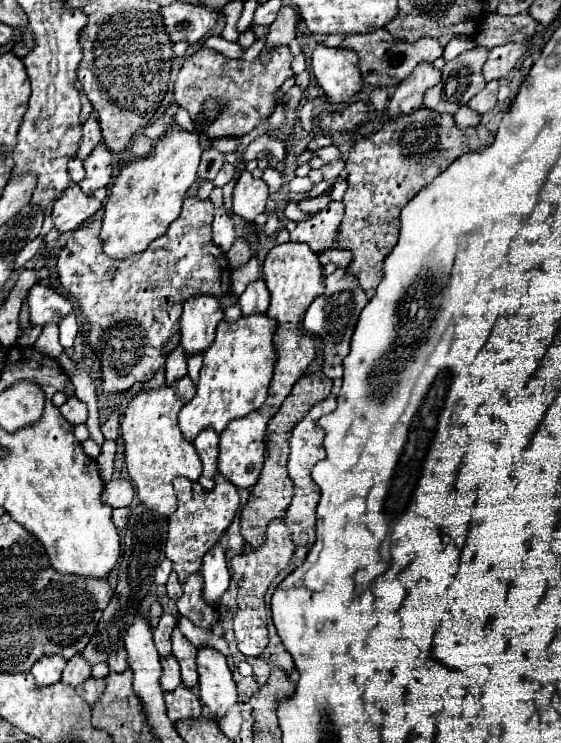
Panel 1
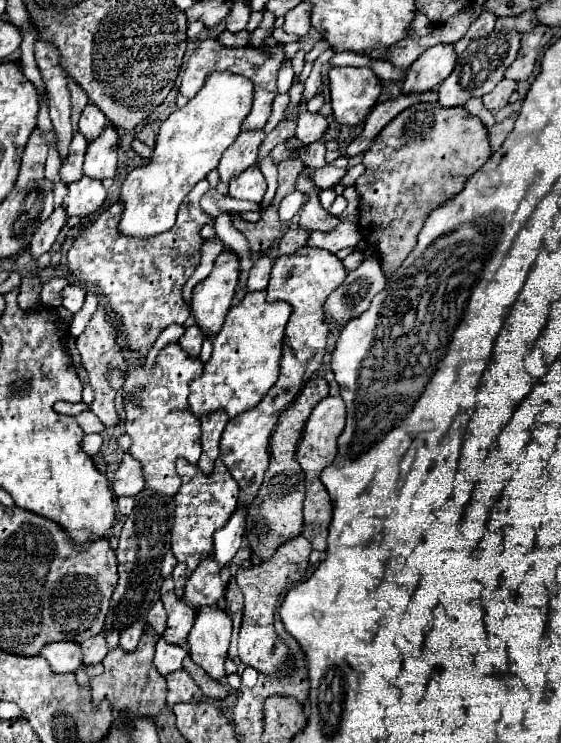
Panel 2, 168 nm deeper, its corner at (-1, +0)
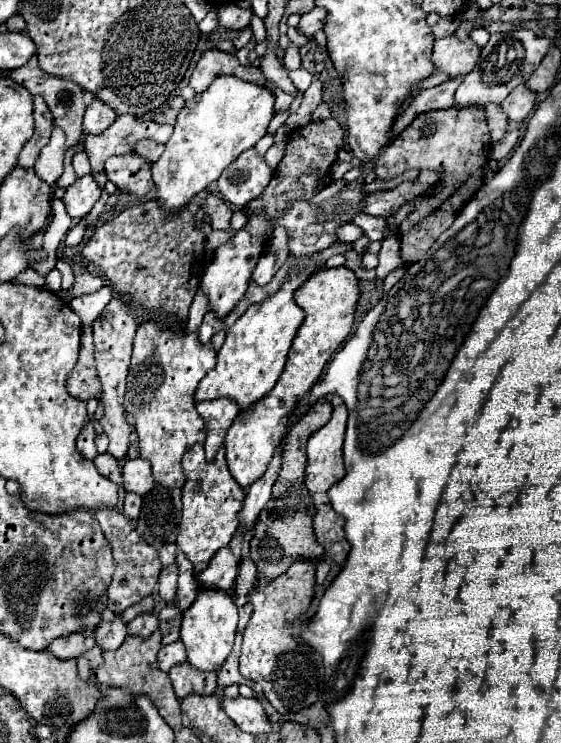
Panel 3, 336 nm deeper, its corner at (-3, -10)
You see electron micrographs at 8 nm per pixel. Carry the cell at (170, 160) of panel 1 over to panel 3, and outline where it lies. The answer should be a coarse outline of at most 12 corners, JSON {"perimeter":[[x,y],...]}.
{"perimeter":[[217,77],[177,115],[151,165],[165,211],[251,149],[275,95]]}

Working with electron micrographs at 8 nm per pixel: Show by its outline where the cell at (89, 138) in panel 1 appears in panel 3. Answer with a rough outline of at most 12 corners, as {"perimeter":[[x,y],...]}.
{"perimeter":[[93,99],[85,111],[85,133],[105,131],[117,113]]}

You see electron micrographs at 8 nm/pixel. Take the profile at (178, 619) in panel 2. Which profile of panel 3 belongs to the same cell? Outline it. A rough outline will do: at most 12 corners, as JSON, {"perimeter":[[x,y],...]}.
{"perimeter":[[179,565],[161,569],[159,595],[173,603]]}

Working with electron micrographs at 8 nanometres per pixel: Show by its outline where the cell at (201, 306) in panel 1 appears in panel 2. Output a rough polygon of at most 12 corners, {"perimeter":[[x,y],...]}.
{"perimeter":[[215,259],[195,285],[191,313],[205,335],[221,331],[237,291],[239,259]]}

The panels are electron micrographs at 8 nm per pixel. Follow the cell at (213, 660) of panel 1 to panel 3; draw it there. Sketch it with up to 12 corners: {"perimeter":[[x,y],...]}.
{"perimeter":[[199,587],[183,613],[181,641],[201,671],[217,671],[233,647],[237,605]]}

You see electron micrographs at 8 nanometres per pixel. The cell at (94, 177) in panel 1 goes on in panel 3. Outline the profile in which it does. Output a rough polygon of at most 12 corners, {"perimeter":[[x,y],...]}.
{"perimeter":[[119,115],[103,133],[85,135],[91,169],[127,155],[139,139],[167,143],[171,125]]}

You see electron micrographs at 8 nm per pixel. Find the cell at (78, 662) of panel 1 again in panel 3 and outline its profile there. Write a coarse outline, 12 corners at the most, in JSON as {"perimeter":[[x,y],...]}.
{"perimeter":[[121,615],[101,621],[95,641],[103,649],[119,649],[127,637]]}

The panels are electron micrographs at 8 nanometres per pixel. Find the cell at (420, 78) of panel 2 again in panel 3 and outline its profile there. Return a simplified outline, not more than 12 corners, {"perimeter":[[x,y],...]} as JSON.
{"perimeter":[[455,35],[435,39],[437,71],[465,77],[481,47]]}

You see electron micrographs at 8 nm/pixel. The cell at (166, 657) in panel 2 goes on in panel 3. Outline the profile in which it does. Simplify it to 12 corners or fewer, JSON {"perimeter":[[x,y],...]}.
{"perimeter":[[183,641],[163,645],[159,669],[167,673],[175,663],[183,663]]}

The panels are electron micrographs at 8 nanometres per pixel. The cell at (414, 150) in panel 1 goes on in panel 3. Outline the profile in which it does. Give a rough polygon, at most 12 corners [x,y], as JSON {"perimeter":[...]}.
{"perimeter":[[485,109],[421,113],[375,161],[377,179],[437,169],[397,237],[419,261],[483,185]]}

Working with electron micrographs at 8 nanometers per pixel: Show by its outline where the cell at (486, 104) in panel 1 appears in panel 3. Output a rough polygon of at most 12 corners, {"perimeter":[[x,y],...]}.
{"perimeter":[[519,85],[501,107],[511,121],[531,115],[537,93]]}

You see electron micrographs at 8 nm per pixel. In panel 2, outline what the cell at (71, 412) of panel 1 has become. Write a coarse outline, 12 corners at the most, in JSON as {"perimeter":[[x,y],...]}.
{"perimeter":[[91,409],[75,415],[85,433],[101,433],[99,417]]}

